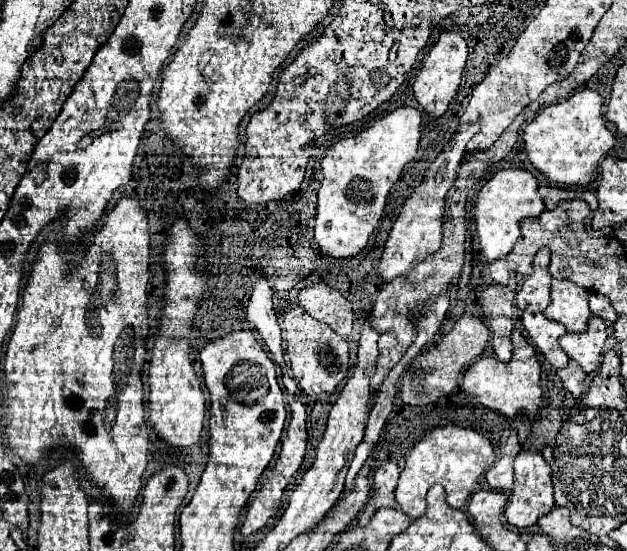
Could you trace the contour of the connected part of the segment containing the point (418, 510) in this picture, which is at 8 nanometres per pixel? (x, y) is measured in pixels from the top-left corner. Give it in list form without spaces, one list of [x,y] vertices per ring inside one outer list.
[[[459,425],[437,427],[425,437],[421,437],[421,441],[417,441],[413,451],[409,453],[405,461],[405,469],[401,471],[401,477],[395,489],[397,505],[411,519],[417,519],[425,513],[427,489],[435,483],[441,483],[447,493],[447,503],[455,509],[461,509],[469,499],[479,475],[487,471],[491,465],[493,465],[493,445],[489,443],[487,437]]]

